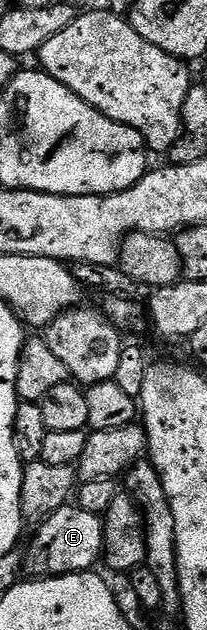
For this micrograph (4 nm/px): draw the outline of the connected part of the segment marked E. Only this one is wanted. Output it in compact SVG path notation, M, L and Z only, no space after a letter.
M76 506L60 508L49 519L36 525L37 533L29 544L29 553L23 556L23 568L30 577L44 578L46 576L65 576L68 572L88 572L94 567L93 563L100 561L105 547L105 521L95 514L87 514L87 510Z

